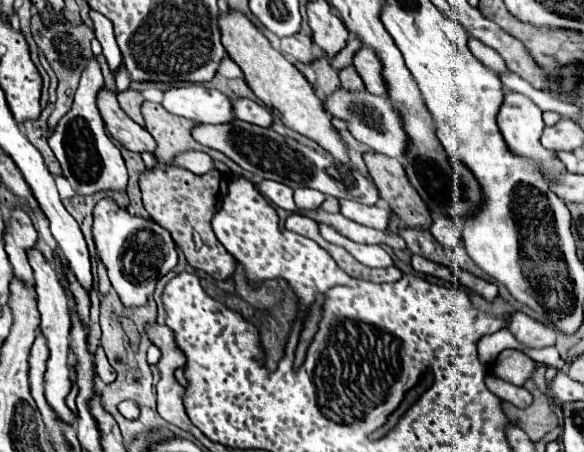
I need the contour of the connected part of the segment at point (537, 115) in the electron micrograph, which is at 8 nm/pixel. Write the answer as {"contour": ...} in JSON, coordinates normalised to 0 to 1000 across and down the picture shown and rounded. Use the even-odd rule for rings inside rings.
{"contour":[[[863,201],[863,223],[856,232],[856,246],[853,246],[853,259],[849,259],[849,272],[856,281],[856,294],[863,303],[863,312],[870,316],[873,334],[884,338],[884,343],[894,343],[894,347],[904,347],[911,356],[921,356],[925,369],[928,369],[928,383],[932,387],[959,387],[962,378],[969,378],[969,369],[962,361],[955,361],[952,343],[945,334],[935,334],[921,308],[928,299],[928,285],[932,285],[932,268],[928,268],[928,246],[894,206],[884,206],[884,201]]]}

